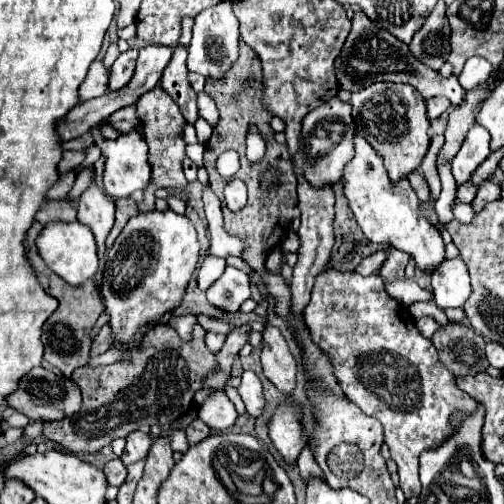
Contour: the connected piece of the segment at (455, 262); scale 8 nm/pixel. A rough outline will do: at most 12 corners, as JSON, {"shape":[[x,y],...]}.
{"shape":[[461,257],[433,271],[431,287],[439,309],[463,307],[471,295]]}

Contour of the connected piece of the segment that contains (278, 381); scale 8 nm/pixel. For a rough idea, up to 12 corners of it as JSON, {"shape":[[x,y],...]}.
{"shape":[[265,325],[261,367],[281,393],[293,393],[297,363],[283,333]]}

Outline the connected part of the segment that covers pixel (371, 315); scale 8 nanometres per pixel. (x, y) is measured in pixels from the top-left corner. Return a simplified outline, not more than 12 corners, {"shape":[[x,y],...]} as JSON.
{"shape":[[315,277],[303,319],[399,485],[475,409],[383,279]]}

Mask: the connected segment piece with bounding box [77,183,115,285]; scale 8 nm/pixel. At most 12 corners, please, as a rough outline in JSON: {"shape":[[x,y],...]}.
{"shape":[[97,183],[79,199],[77,221],[85,223],[99,247],[95,283],[105,269],[105,239],[111,233],[115,203]]}

